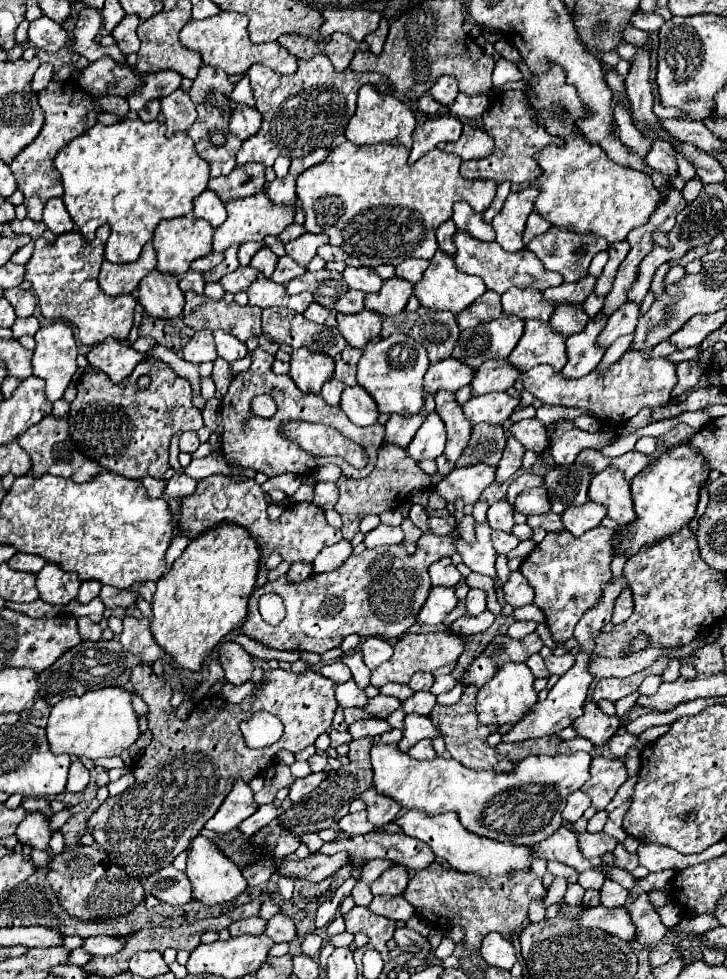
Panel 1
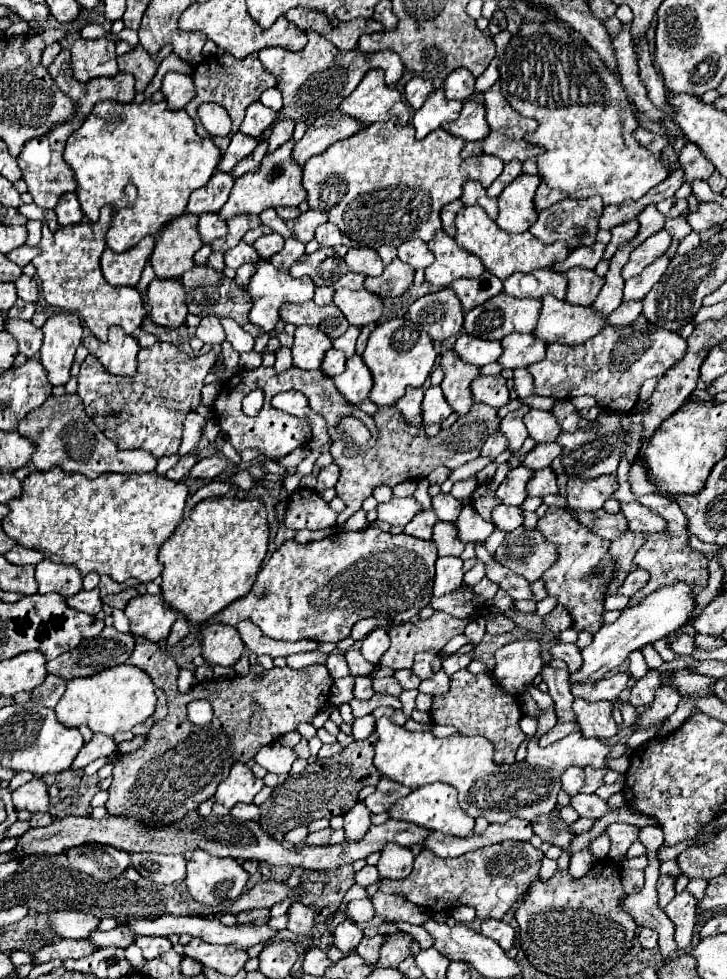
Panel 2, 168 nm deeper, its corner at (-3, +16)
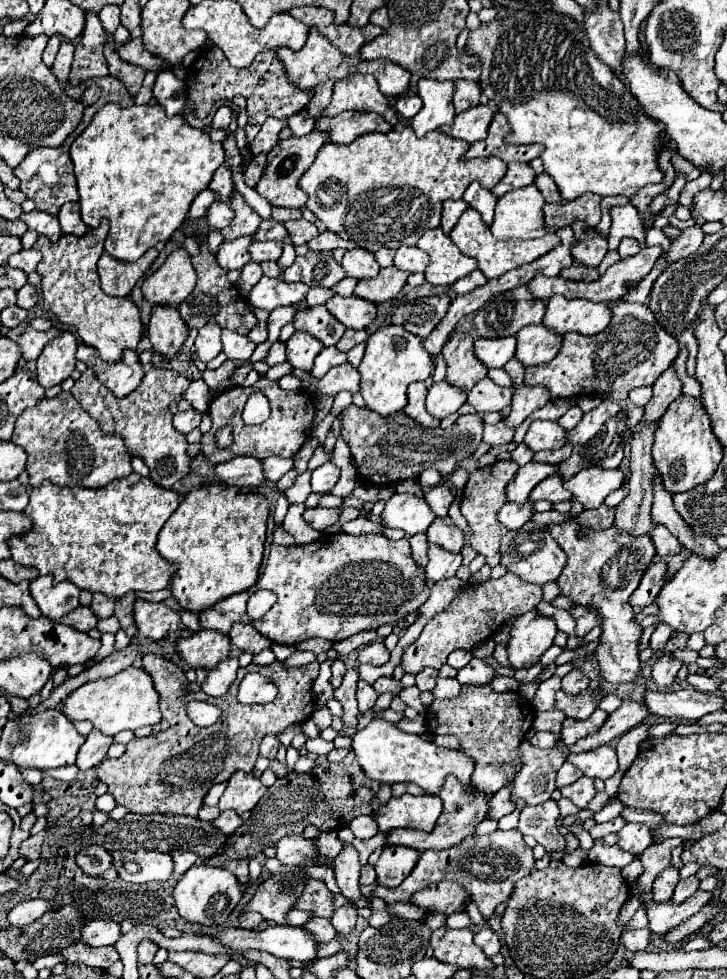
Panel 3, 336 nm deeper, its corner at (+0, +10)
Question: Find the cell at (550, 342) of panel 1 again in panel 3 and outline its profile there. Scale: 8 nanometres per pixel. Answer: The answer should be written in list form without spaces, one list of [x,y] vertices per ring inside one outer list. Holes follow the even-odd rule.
[[[553,296],[547,304],[547,314],[545,314],[545,326],[547,328],[553,328],[555,332],[559,334],[565,334],[565,332],[579,332],[579,334],[587,334],[587,336],[593,336],[601,330],[607,328],[611,320],[611,310],[609,310],[609,304],[607,302],[591,302],[591,300],[585,300],[585,298],[575,298],[575,300],[567,300],[563,296]]]

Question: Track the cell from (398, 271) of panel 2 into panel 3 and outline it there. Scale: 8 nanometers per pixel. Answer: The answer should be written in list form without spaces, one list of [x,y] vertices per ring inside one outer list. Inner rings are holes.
[[[391,266],[391,268],[383,268],[375,278],[369,280],[359,280],[355,286],[355,296],[363,298],[363,300],[371,300],[371,302],[385,302],[391,300],[399,294],[399,290],[405,286],[407,282],[407,272]]]

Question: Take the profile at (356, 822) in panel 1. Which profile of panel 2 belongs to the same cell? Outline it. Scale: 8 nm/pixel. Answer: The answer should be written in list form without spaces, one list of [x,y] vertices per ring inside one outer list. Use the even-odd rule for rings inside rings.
[[[356,802],[346,814],[344,814],[344,830],[346,830],[346,840],[358,840],[366,834],[370,828],[370,816],[372,812],[366,808],[364,802]]]

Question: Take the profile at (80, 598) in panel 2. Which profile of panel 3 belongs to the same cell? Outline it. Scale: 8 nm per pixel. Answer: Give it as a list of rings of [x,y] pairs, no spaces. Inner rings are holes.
[[[79,606],[79,608],[75,608],[71,614],[63,616],[61,622],[67,624],[67,626],[73,626],[73,628],[79,630],[79,632],[89,632],[91,628],[97,626],[99,620],[95,618],[95,614],[91,614],[91,608]]]

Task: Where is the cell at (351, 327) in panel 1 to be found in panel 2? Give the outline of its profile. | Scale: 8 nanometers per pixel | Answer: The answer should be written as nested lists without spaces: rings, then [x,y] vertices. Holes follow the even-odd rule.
[[[336,290],[334,304],[342,310],[352,326],[366,326],[382,316],[382,298],[368,290]]]

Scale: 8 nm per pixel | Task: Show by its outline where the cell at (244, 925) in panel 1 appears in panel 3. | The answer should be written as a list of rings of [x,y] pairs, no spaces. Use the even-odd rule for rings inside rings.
[[[243,912],[241,918],[239,918],[239,922],[241,922],[241,928],[253,930],[253,928],[257,928],[263,922],[263,916],[255,914],[255,912]]]

